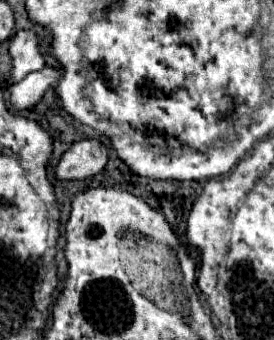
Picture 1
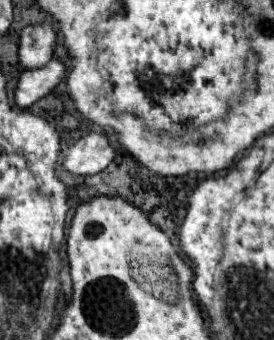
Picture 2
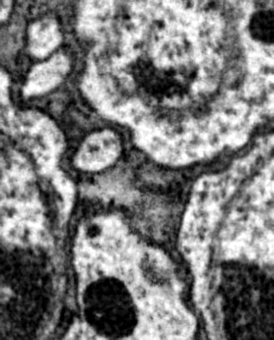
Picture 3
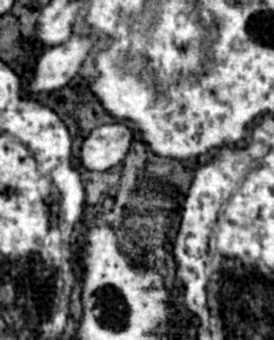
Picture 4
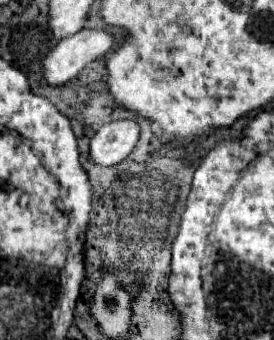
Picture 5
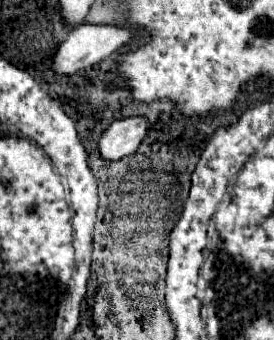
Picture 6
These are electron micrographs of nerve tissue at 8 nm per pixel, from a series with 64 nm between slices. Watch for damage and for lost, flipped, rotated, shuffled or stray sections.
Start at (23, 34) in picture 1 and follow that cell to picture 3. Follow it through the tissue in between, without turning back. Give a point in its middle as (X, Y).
(45, 35)

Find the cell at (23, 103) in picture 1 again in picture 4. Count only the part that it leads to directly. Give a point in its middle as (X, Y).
(56, 68)

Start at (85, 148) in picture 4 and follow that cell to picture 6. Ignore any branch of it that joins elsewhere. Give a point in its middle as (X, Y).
(121, 139)

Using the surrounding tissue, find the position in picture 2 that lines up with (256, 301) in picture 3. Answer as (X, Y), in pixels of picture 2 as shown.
(256, 301)

